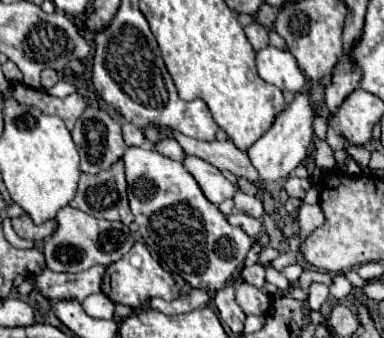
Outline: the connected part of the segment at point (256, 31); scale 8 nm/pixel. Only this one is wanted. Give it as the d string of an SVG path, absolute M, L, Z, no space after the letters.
M259 23L247 25L245 33L247 33L247 39L249 39L249 43L253 45L255 51L261 51L269 45L269 35L267 35L267 29L263 25L259 25Z

